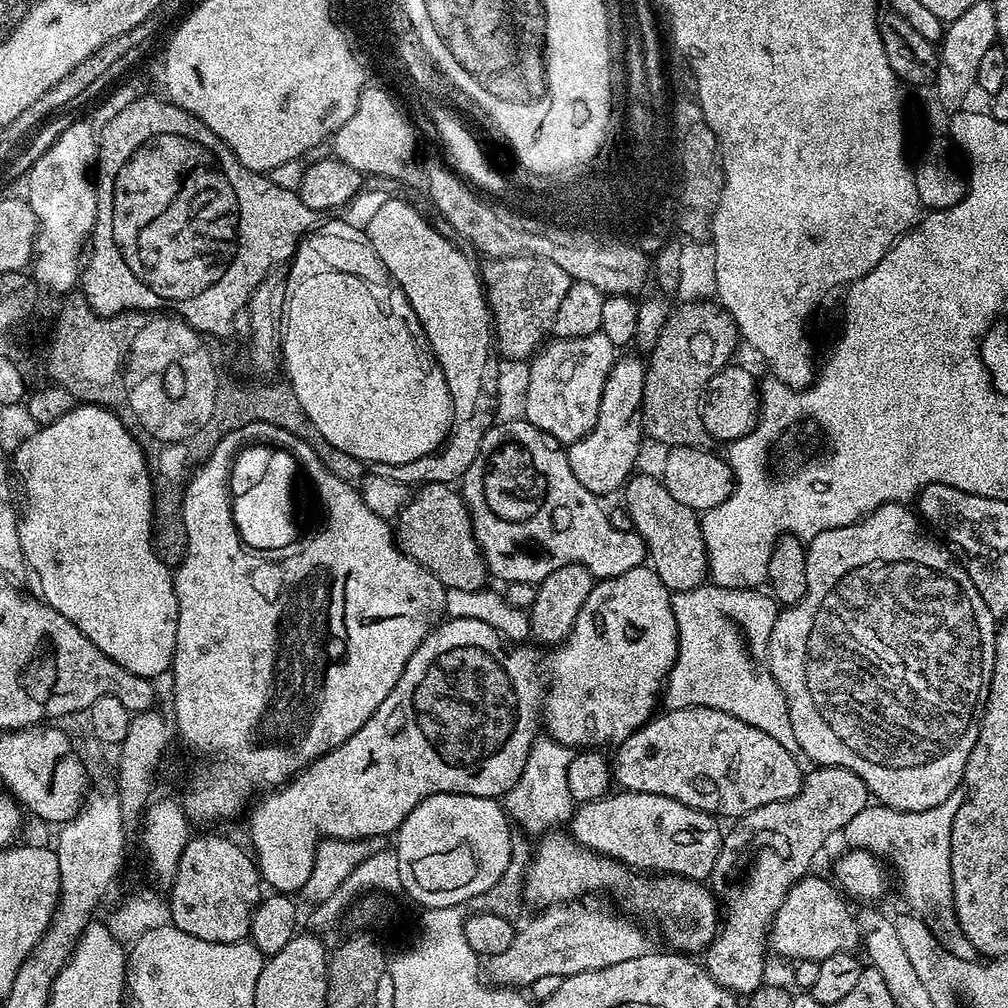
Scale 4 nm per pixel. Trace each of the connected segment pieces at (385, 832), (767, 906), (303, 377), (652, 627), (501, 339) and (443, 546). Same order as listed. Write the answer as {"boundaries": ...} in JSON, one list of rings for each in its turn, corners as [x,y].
{"boundaries":[[[[478,617],[448,618],[437,624],[418,646],[418,650],[414,650],[414,654],[410,654],[394,690],[390,690],[390,694],[386,694],[382,706],[378,706],[378,710],[374,710],[374,714],[368,719],[366,726],[362,726],[362,730],[358,730],[358,734],[354,734],[349,740],[342,742],[342,746],[330,750],[325,756],[319,756],[303,772],[296,773],[288,783],[281,784],[279,788],[261,795],[251,805],[250,811],[247,813],[247,816],[249,815],[248,832],[252,835],[253,849],[251,848],[251,851],[254,853],[256,867],[260,870],[261,881],[267,887],[268,884],[272,887],[269,889],[280,894],[299,893],[303,884],[310,878],[311,868],[315,862],[316,848],[325,837],[344,840],[357,840],[360,837],[369,836],[391,837],[403,820],[408,817],[410,810],[414,810],[414,806],[418,806],[420,800],[425,800],[426,797],[439,792],[466,794],[467,796],[504,797],[518,782],[528,761],[530,750],[538,739],[536,700],[534,697],[528,696],[528,652],[524,648],[526,647],[509,646],[504,636],[497,632],[494,626],[487,625]]],[[[816,766],[813,767],[811,770],[813,771],[812,773],[809,771],[807,775],[805,775],[804,784],[802,785],[802,787],[800,787],[800,792],[797,796],[795,796],[794,798],[786,798],[782,802],[770,802],[770,806],[758,806],[758,810],[750,810],[750,814],[746,814],[745,816],[739,817],[739,819],[737,819],[735,823],[733,823],[736,825],[734,825],[732,829],[727,829],[727,831],[724,832],[724,841],[722,842],[722,846],[718,850],[718,862],[714,862],[714,870],[712,871],[712,875],[710,877],[710,887],[718,901],[719,907],[722,909],[722,923],[719,925],[717,934],[715,938],[712,939],[712,943],[708,945],[706,951],[703,953],[702,963],[704,967],[707,968],[708,973],[710,974],[710,978],[714,978],[714,982],[718,982],[718,986],[722,986],[723,988],[729,988],[731,992],[735,992],[737,994],[749,994],[751,992],[755,992],[757,988],[759,988],[765,983],[766,978],[764,978],[764,948],[766,952],[766,947],[769,945],[768,933],[772,926],[772,920],[776,916],[776,911],[778,911],[782,906],[782,902],[786,898],[786,894],[788,893],[788,891],[790,891],[790,889],[794,887],[794,885],[797,884],[803,876],[809,875],[811,868],[808,867],[810,867],[811,864],[815,862],[816,855],[818,855],[819,852],[822,851],[824,848],[824,843],[826,843],[827,840],[835,834],[835,832],[837,835],[837,833],[843,830],[846,826],[846,822],[850,822],[850,818],[854,818],[854,814],[860,813],[860,811],[863,810],[864,807],[866,807],[866,805],[870,803],[870,793],[868,787],[866,786],[866,782],[862,782],[862,778],[858,774],[854,774],[854,770],[846,770],[845,768],[839,768],[838,766],[830,766],[829,768],[823,766]]],[[[319,272],[314,274],[314,278],[306,278],[306,282],[300,282],[296,288],[291,289],[286,302],[286,315],[282,321],[282,368],[288,371],[287,383],[292,385],[294,394],[298,394],[298,402],[302,402],[302,410],[306,410],[308,423],[316,427],[318,434],[322,434],[322,438],[330,442],[330,446],[338,446],[338,450],[346,450],[346,454],[368,464],[404,464],[435,453],[444,444],[443,440],[447,438],[452,424],[454,425],[450,390],[446,390],[442,366],[438,366],[428,336],[422,330],[422,322],[418,322],[418,314],[414,314],[414,306],[410,306],[404,291],[392,282],[362,282],[362,278],[354,278],[353,275],[342,272]]],[[[651,566],[626,570],[626,574],[596,582],[582,603],[568,636],[549,651],[552,653],[548,656],[548,693],[544,696],[547,735],[569,750],[604,746],[600,744],[623,744],[632,732],[637,732],[653,719],[656,703],[659,705],[662,700],[668,672],[676,662],[679,646],[672,593]]],[[[525,254],[510,258],[489,259],[481,267],[481,283],[485,290],[492,319],[494,340],[499,355],[507,360],[531,359],[552,329],[558,307],[573,284],[562,266],[550,259]]],[[[426,483],[417,487],[394,521],[394,539],[401,552],[433,572],[445,589],[478,591],[488,584],[490,573],[472,529],[468,504],[454,488],[451,483]]]]}

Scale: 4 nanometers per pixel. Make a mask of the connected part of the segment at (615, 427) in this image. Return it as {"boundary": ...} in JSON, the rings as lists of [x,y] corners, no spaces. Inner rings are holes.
{"boundary":[[[621,355],[612,365],[606,378],[606,386],[602,390],[604,401],[598,410],[598,422],[594,422],[594,426],[581,440],[575,440],[566,448],[574,478],[578,478],[578,482],[582,482],[586,490],[601,498],[607,497],[607,492],[619,493],[629,477],[637,471],[636,459],[640,456],[640,440],[645,439],[642,402],[646,364],[639,355],[631,355]]]}

